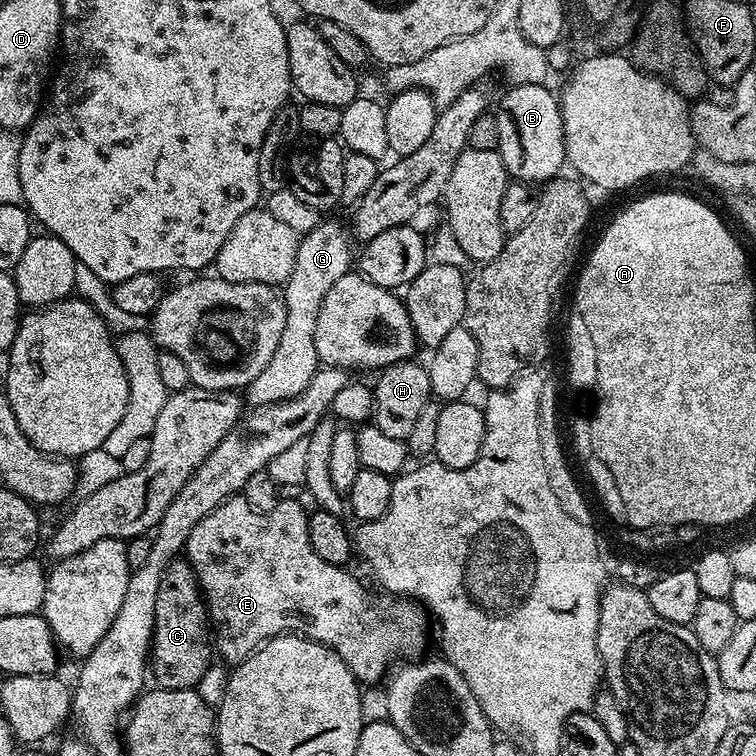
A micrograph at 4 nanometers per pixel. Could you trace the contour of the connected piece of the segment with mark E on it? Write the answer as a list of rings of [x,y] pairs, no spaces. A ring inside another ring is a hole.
[[[240,494],[231,496],[229,500],[218,505],[210,514],[206,514],[206,518],[202,518],[202,522],[198,522],[198,526],[194,526],[194,530],[190,530],[190,538],[186,542],[183,551],[183,555],[188,563],[192,565],[197,582],[200,583],[200,590],[207,603],[211,623],[214,625],[214,648],[218,653],[219,659],[225,665],[235,666],[240,664],[251,652],[257,652],[267,640],[273,640],[275,636],[291,634],[294,636],[304,636],[307,640],[316,640],[320,644],[325,644],[328,648],[333,648],[342,658],[342,662],[346,662],[346,666],[350,666],[350,670],[361,685],[376,686],[389,675],[390,669],[397,663],[396,656],[406,656],[402,658],[420,658],[425,655],[424,647],[428,644],[430,616],[417,601],[411,598],[397,598],[392,594],[380,594],[384,596],[376,597],[374,593],[367,592],[347,572],[349,570],[347,567],[331,564],[322,558],[318,558],[318,554],[314,554],[314,546],[310,546],[309,513],[307,511],[304,512],[303,506],[298,501],[284,500],[277,508],[272,508],[269,512],[259,512],[258,509],[252,508],[250,501],[243,500],[244,498]]]

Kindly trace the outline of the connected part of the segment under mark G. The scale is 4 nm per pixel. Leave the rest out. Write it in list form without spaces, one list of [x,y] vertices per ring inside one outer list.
[[[321,219],[314,230],[303,233],[299,237],[292,257],[292,272],[282,285],[286,302],[286,326],[282,326],[282,338],[278,338],[278,350],[274,350],[274,358],[266,362],[266,370],[254,378],[254,382],[246,389],[248,400],[252,406],[277,404],[283,400],[294,398],[310,386],[316,369],[321,367],[318,354],[314,350],[314,329],[318,326],[318,310],[322,310],[322,302],[330,291],[330,286],[338,282],[348,273],[354,264],[353,241],[350,232],[336,220]]]

